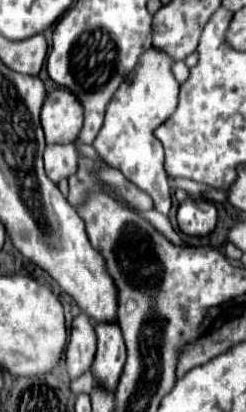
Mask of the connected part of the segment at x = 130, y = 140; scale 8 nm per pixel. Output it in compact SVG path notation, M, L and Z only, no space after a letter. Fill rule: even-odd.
M155 48L147 50L143 54L143 60L139 60L139 68L135 68L135 72L127 76L123 86L119 86L119 92L115 92L111 104L107 106L103 128L93 142L99 158L109 166L119 168L127 180L149 194L155 210L161 214L169 214L171 210L171 186L163 166L163 144L153 136L153 130L163 124L177 108L179 84L173 78L171 64L173 60L159 56Z

